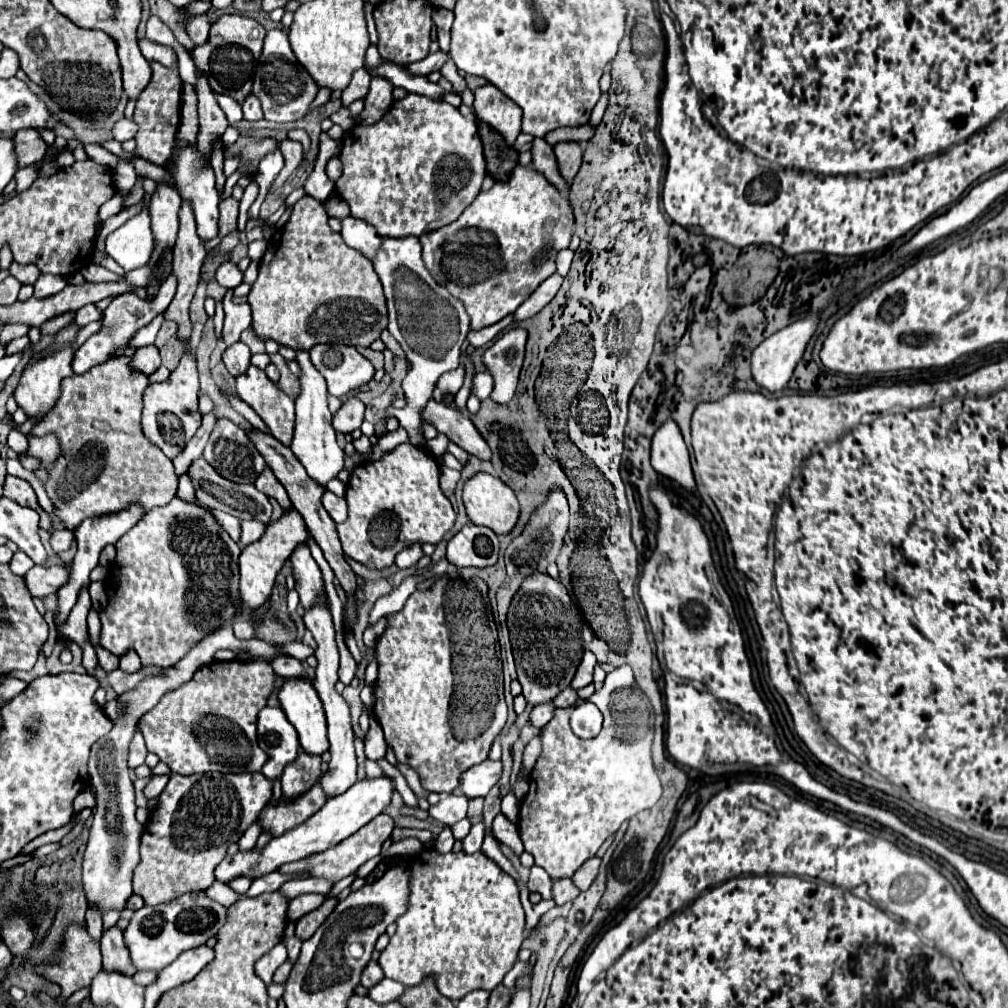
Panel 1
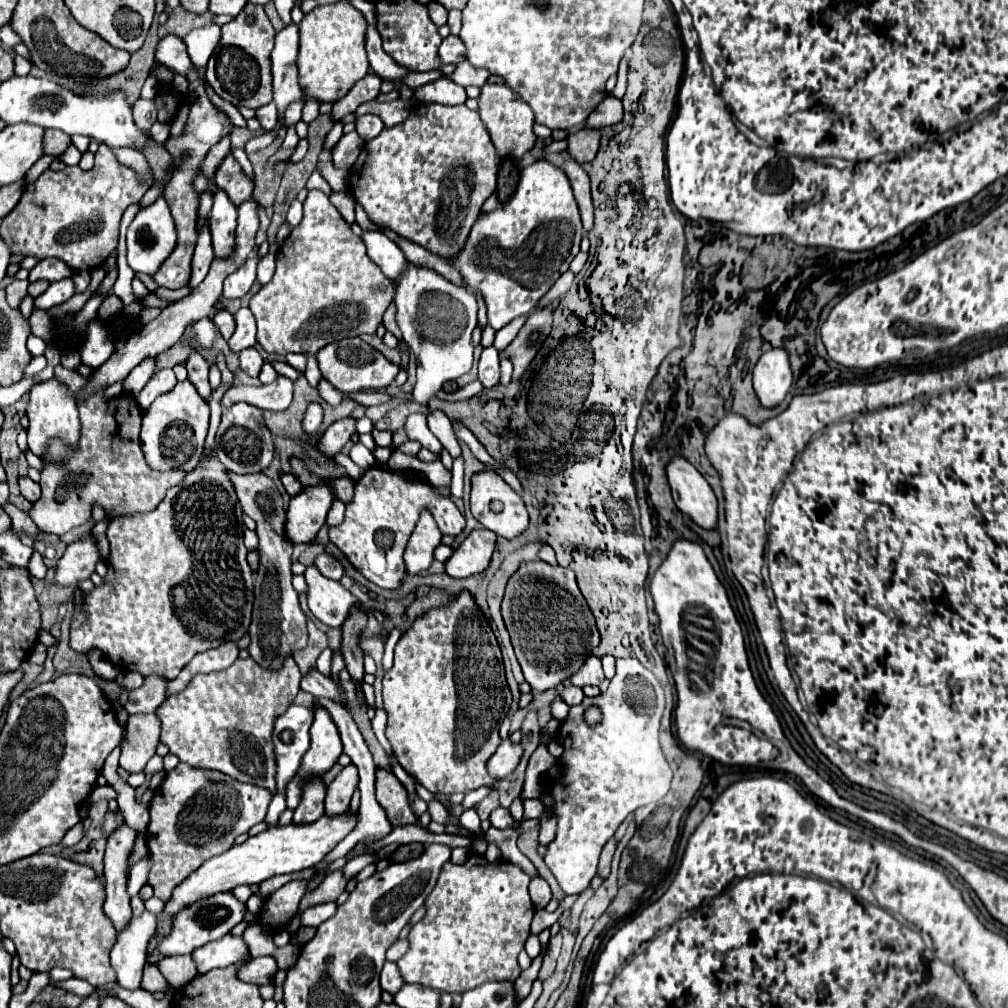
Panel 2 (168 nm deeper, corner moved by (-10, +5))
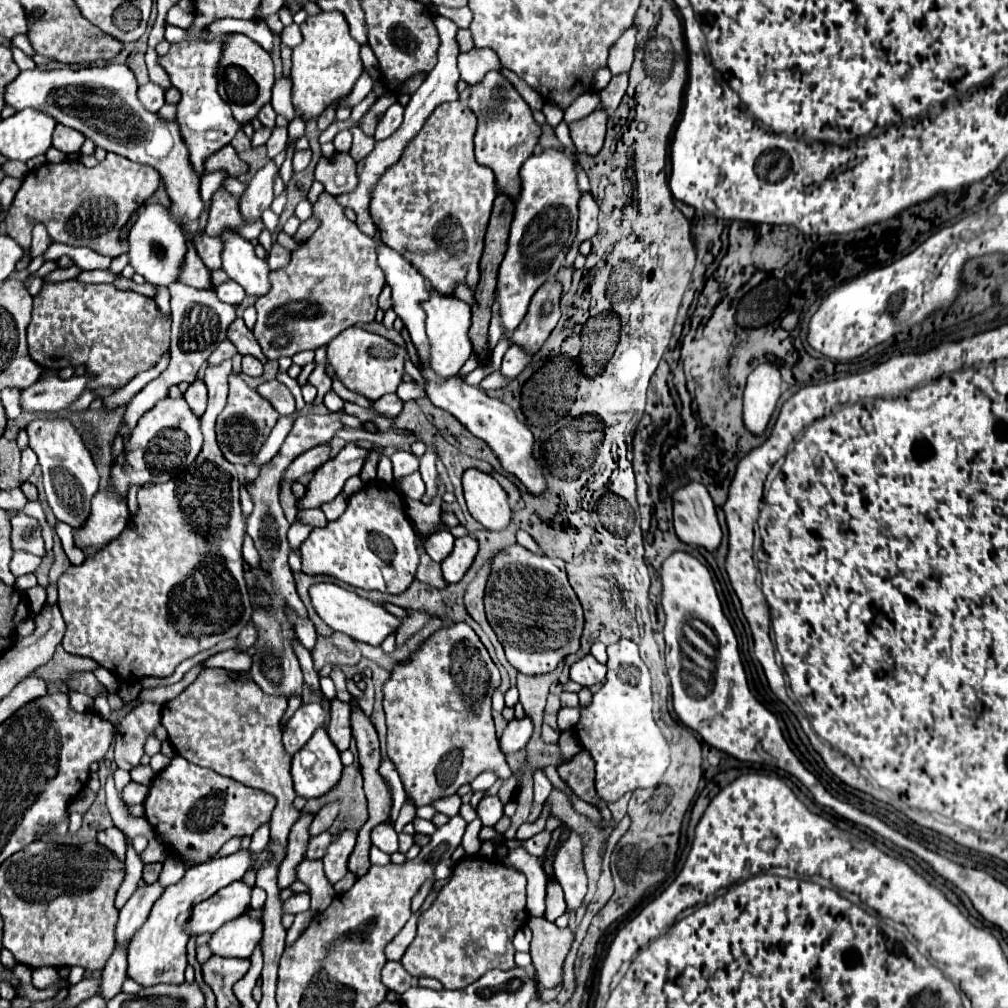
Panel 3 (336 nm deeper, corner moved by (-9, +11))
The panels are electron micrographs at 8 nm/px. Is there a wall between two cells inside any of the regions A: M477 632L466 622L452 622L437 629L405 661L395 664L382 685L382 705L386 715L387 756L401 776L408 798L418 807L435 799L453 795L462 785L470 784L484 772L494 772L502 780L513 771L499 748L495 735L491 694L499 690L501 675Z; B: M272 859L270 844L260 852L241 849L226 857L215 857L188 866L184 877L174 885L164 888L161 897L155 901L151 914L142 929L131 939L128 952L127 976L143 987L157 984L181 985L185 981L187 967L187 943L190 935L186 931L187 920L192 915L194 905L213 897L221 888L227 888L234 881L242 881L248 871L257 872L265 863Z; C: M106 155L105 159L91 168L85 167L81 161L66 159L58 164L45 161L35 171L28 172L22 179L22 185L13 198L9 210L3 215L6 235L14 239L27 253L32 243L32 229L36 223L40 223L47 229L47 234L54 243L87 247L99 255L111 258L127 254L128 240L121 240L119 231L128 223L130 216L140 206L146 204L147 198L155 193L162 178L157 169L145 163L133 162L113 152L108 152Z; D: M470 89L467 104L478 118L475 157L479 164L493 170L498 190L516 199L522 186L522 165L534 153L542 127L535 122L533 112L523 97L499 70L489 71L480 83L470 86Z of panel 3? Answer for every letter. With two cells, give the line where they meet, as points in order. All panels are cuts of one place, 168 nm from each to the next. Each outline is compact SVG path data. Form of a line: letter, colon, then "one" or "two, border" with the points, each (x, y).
A: one
B: one
C: one
D: one

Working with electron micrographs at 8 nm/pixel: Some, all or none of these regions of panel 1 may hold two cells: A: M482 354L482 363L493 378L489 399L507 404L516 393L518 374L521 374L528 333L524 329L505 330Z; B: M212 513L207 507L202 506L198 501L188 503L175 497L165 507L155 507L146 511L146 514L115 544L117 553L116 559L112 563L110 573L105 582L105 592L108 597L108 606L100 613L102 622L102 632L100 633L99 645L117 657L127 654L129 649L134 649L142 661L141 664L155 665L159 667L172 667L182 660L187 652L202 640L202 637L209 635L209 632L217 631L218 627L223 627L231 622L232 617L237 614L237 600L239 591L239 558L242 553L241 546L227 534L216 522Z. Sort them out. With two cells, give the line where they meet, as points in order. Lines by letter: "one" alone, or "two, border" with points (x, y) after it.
A: one
B: one

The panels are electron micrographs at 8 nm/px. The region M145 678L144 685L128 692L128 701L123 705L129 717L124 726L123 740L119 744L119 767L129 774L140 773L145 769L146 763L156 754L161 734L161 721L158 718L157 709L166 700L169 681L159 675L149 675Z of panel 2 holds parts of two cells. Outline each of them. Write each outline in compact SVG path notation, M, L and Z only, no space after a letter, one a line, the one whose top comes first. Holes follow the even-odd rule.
M149 675L145 678L144 685L128 692L128 701L123 705L123 708L129 715L157 711L166 700L169 681L159 675Z
M157 711L129 715L119 744L119 767L129 774L140 773L156 754L161 734Z

